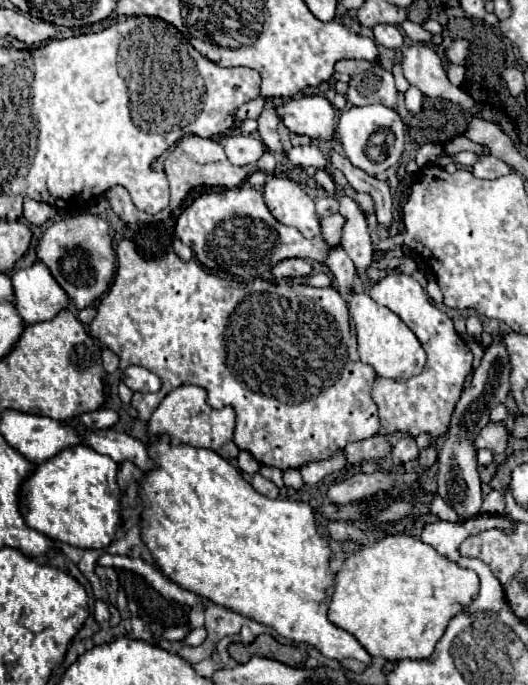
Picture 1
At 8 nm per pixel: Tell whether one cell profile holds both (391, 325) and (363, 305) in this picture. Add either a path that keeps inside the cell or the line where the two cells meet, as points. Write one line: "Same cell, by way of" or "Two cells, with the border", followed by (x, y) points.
Same cell, by way of (377, 319)

